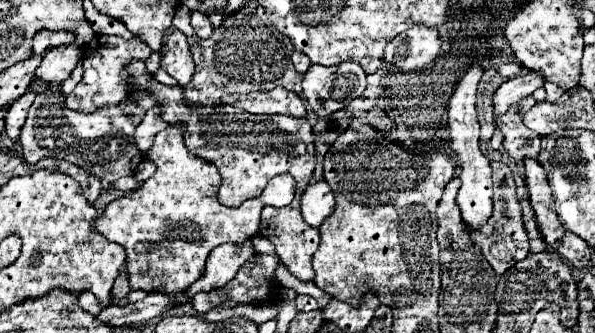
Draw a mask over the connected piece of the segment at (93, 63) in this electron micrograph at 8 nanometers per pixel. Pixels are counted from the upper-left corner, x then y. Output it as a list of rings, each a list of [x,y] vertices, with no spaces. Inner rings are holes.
[[[95,35],[85,45],[83,53],[89,53],[83,55],[83,79],[75,87],[75,91],[65,99],[65,107],[81,113],[93,113],[103,105],[117,105],[117,101],[127,97],[129,73],[125,71],[125,67],[137,59],[145,61],[151,55],[151,49],[141,39],[123,39],[117,35]]]

